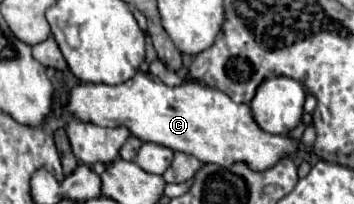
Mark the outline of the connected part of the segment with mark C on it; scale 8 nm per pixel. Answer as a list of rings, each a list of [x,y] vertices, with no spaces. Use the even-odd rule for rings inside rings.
[[[142,71],[120,85],[82,83],[74,87],[70,91],[68,111],[78,119],[100,127],[126,125],[130,133],[142,141],[194,155],[202,163],[234,165],[236,161],[242,161],[256,171],[270,169],[276,161],[280,161],[280,157],[290,157],[298,151],[300,143],[288,135],[272,135],[262,131],[252,119],[248,105],[234,103],[218,89],[196,81],[168,87],[152,73]]]

